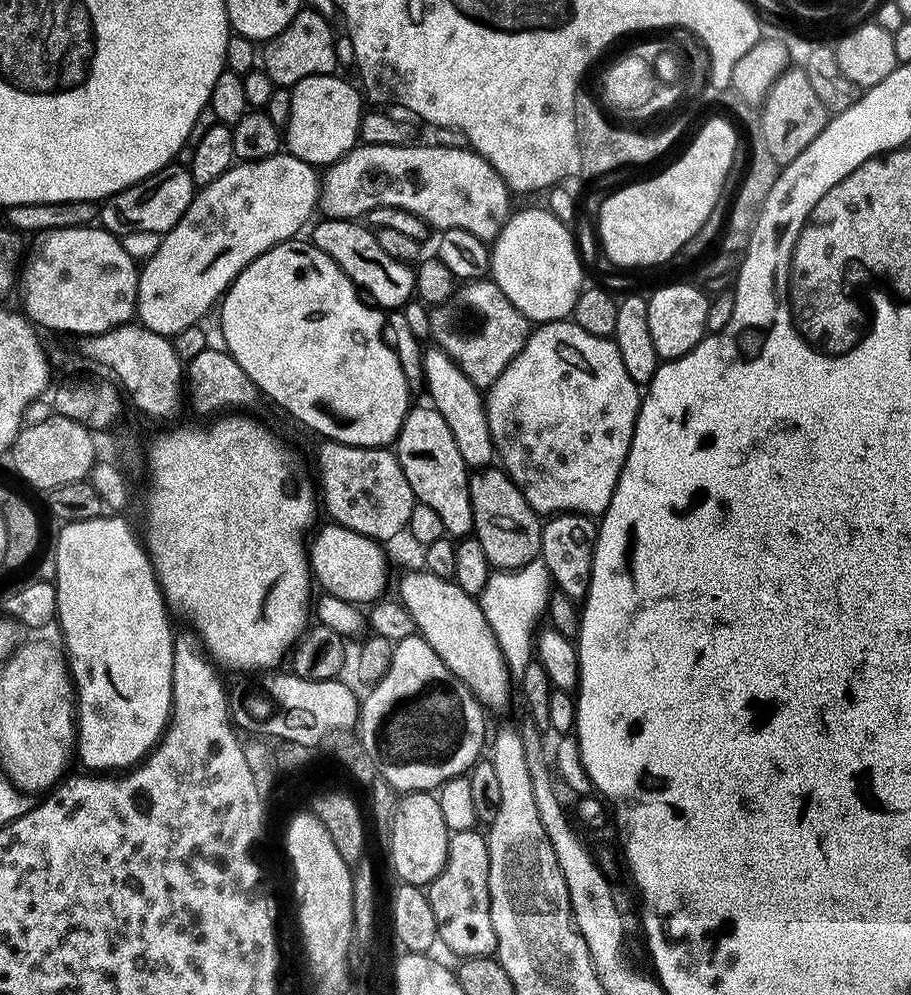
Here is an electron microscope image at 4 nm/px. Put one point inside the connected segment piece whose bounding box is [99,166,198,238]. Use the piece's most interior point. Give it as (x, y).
(147, 205)

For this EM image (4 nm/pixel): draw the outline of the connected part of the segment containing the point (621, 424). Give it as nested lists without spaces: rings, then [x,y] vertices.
[[[575,322],[539,325],[528,345],[510,362],[486,396],[495,455],[512,481],[524,491],[532,509],[544,518],[560,513],[603,517],[626,466],[641,403],[641,385],[626,374],[626,362],[622,362],[615,342],[588,334]]]

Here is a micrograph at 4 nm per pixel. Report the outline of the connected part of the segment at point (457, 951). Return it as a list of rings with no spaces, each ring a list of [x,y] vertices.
[[[478,830],[453,833],[449,837],[447,866],[427,891],[427,898],[431,904],[435,922],[437,924],[437,937],[457,959],[472,959],[474,957],[493,957],[497,953],[496,933],[493,929],[493,917],[490,914],[489,894],[489,858],[491,847],[485,835]]]

